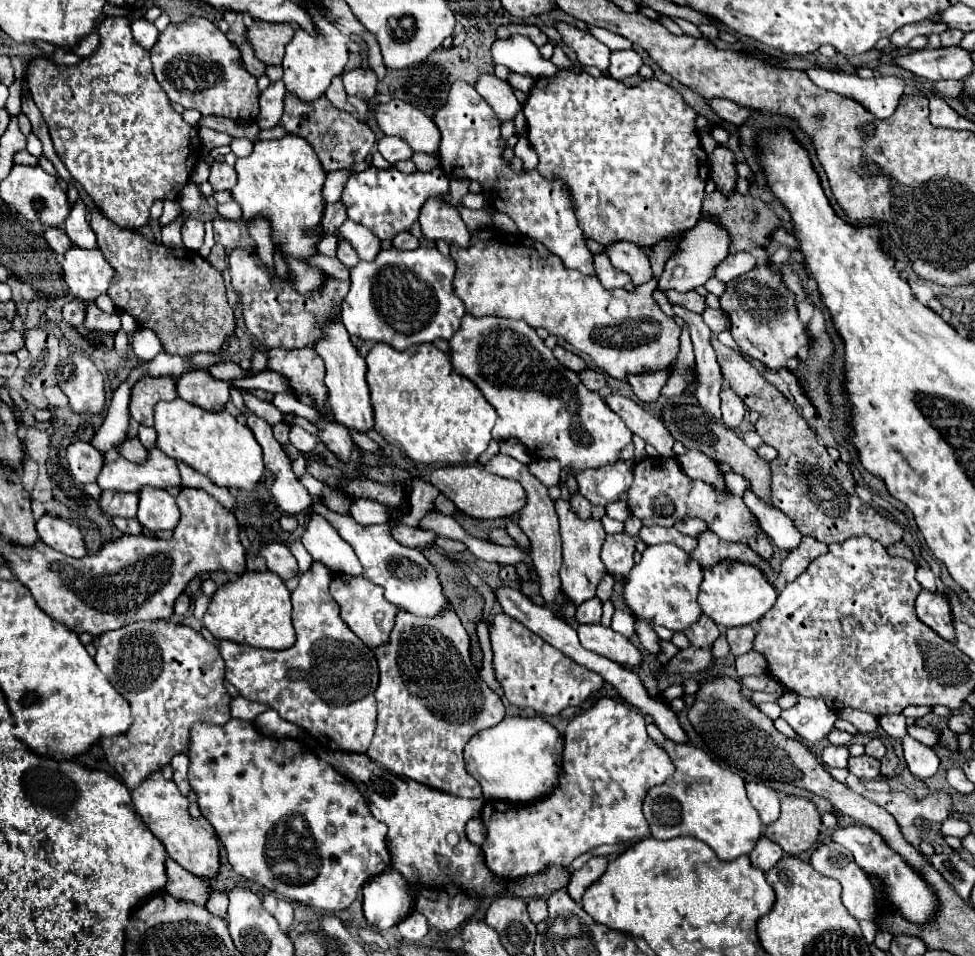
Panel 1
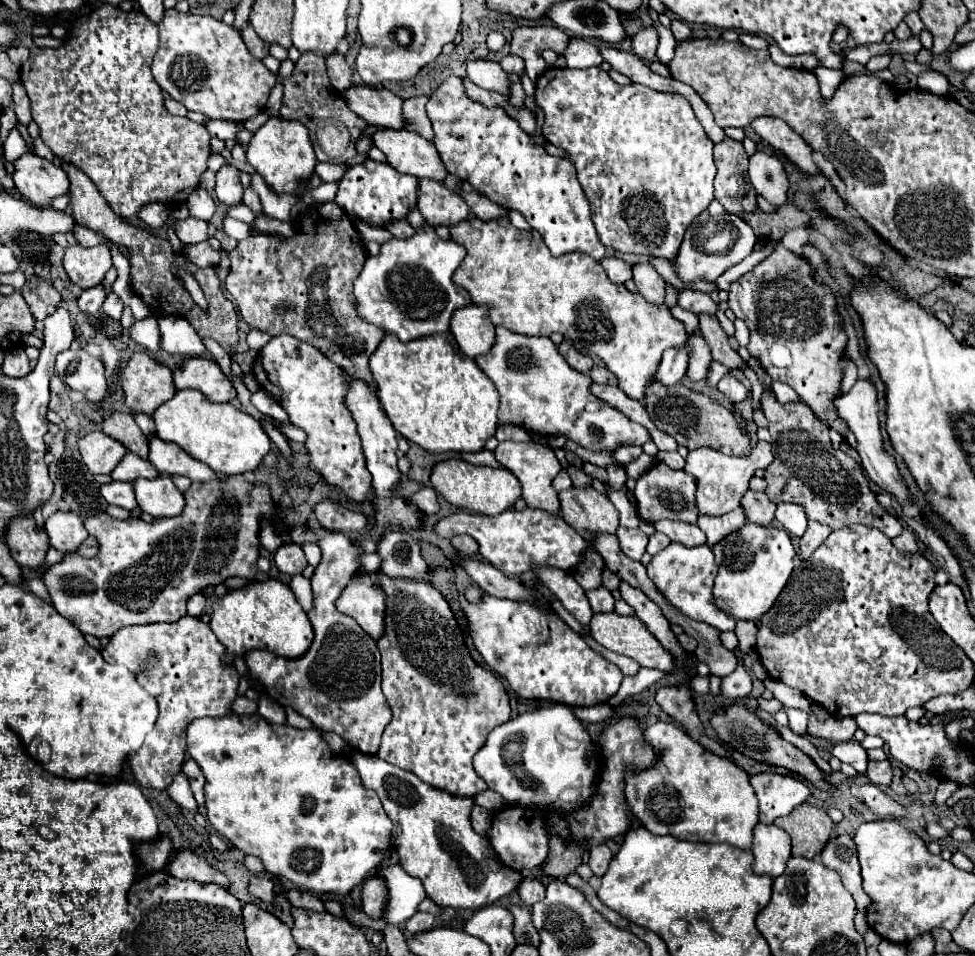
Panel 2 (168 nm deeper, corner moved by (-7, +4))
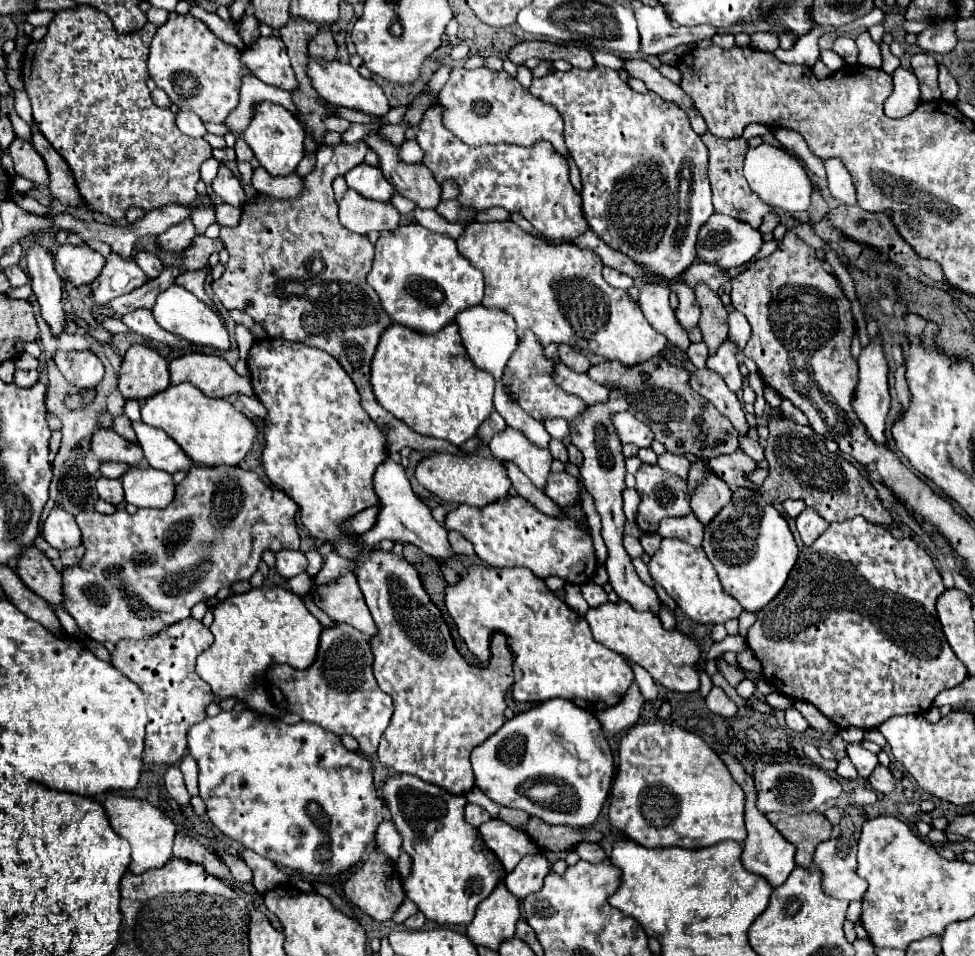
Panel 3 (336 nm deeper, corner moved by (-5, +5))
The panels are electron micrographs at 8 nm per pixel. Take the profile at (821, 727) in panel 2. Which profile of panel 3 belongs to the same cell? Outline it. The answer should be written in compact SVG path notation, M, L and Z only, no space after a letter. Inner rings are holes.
M840 728L836 734L838 734L844 742L848 742L848 744L860 744L864 732L862 732L860 728Z

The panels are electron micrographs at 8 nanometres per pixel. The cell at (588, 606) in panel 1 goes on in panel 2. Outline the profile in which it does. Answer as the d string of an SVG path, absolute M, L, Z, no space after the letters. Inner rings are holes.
M598 587L598 589L592 589L592 591L586 591L586 597L588 597L594 613L614 611L614 597L606 587Z

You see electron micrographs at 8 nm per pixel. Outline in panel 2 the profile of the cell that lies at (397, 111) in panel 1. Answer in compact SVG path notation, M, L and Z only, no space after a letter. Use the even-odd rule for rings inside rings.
M352 85L342 93L346 105L372 127L402 129L402 99L388 89Z

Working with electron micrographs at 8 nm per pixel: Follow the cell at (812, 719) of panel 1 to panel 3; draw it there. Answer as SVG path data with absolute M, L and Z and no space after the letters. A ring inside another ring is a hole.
M788 708L786 710L786 726L794 732L804 732L808 728L808 722L796 708Z

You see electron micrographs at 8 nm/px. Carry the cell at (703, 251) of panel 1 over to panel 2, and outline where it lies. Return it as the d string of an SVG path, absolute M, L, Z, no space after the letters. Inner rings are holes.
M712 201L710 207L698 217L698 221L688 227L674 263L682 281L716 281L726 269L748 257L754 251L754 245L756 235L752 227L744 219L726 213L726 209L718 201Z

